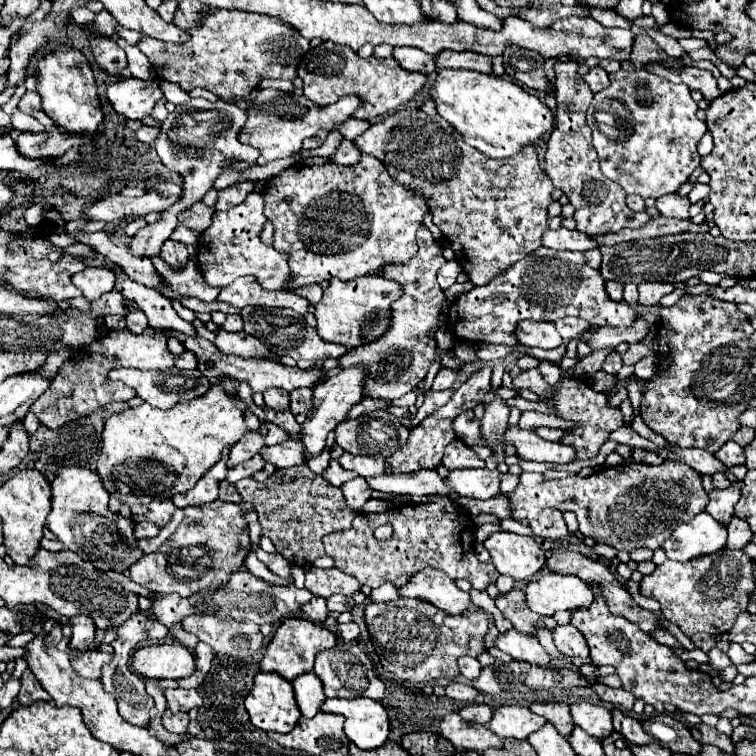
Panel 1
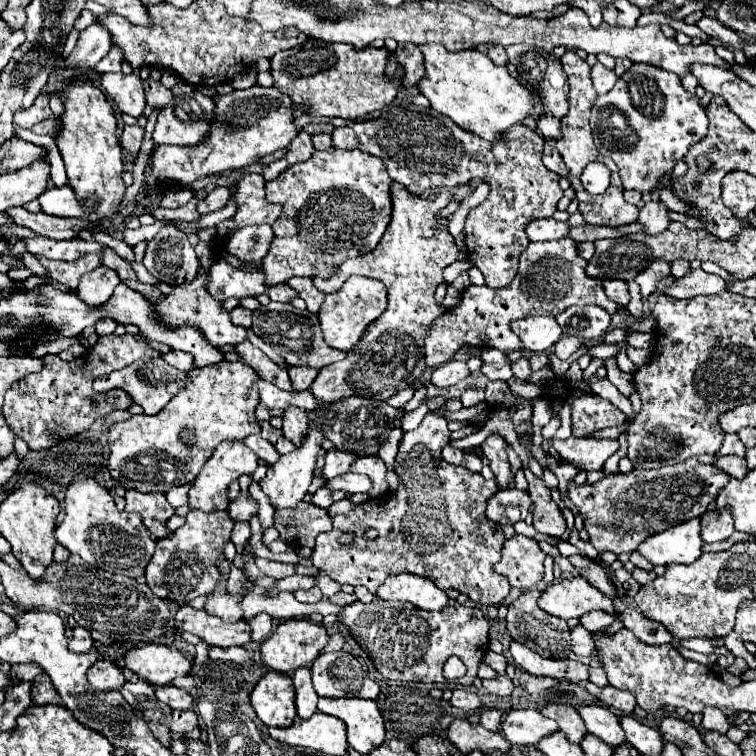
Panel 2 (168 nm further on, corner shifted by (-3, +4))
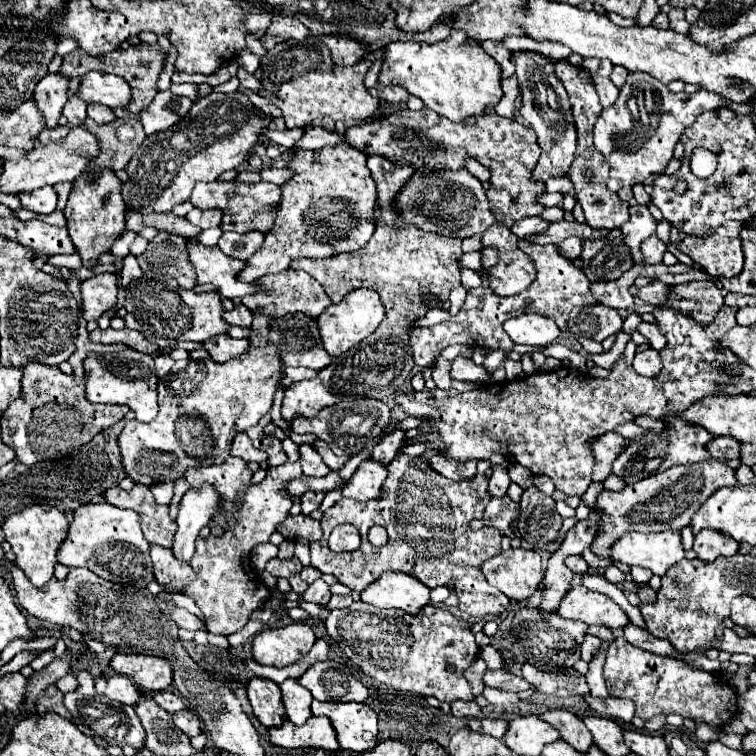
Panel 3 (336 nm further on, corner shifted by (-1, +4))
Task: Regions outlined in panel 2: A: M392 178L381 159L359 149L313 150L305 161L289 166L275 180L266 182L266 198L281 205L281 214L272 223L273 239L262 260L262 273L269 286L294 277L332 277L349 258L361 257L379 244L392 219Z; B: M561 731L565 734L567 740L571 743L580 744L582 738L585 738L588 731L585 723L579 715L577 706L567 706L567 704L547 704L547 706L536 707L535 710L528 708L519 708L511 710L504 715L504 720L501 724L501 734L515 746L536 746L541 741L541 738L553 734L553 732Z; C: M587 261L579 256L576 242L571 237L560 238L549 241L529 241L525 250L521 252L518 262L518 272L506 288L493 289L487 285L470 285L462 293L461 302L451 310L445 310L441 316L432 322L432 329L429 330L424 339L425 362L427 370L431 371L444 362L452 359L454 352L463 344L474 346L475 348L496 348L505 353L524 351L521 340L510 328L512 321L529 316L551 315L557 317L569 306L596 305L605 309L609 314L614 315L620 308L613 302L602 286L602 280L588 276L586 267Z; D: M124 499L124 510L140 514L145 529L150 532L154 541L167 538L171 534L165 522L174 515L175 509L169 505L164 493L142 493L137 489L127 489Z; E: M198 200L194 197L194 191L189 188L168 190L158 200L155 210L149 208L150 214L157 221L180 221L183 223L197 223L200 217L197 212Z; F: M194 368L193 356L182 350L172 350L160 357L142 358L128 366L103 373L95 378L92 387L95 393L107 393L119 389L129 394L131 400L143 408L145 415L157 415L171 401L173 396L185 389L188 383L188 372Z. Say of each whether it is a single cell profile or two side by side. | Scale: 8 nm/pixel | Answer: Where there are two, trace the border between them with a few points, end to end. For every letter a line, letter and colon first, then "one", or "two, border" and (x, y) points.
A: one
B: two, border (539, 707), (539, 710), (545, 716), (556, 723), (559, 730)
C: one
D: one
E: two, border (194, 197), (175, 208), (165, 208), (157, 205)
F: two, border (160, 356), (170, 365), (187, 372)

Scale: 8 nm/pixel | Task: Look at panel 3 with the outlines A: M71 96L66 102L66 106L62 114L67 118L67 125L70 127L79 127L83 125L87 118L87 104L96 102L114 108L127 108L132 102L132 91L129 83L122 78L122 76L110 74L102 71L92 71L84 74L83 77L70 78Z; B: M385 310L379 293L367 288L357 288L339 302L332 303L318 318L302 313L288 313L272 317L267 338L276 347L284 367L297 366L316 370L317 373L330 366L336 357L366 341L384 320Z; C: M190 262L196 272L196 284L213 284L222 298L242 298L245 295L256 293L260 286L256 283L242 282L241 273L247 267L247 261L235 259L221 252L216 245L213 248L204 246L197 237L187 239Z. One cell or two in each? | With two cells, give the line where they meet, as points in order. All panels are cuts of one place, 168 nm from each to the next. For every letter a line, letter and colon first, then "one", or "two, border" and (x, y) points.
A: two, border (82, 77), (77, 94), (88, 102)
B: two, border (316, 318), (322, 346), (334, 358)
C: one

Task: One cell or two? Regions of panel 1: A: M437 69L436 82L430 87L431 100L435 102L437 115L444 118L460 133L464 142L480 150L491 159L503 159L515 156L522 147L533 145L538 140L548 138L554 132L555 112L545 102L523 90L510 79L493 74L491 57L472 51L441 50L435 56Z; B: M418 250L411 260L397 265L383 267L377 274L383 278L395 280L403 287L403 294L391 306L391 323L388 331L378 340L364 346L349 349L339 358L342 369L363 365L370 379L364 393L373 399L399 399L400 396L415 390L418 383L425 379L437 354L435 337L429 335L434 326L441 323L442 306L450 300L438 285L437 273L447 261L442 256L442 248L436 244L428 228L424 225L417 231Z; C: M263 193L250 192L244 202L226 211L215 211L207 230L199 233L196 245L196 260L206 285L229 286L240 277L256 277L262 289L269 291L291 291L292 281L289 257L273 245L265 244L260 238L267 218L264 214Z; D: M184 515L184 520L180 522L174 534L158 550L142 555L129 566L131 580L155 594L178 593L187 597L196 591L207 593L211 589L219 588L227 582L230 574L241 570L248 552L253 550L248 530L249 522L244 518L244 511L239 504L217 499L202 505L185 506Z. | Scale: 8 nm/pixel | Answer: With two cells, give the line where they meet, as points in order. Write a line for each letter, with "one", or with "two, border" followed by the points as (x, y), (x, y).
A: two, border (440, 68), (444, 66), (463, 68), (492, 74)
B: one
C: one
D: one

